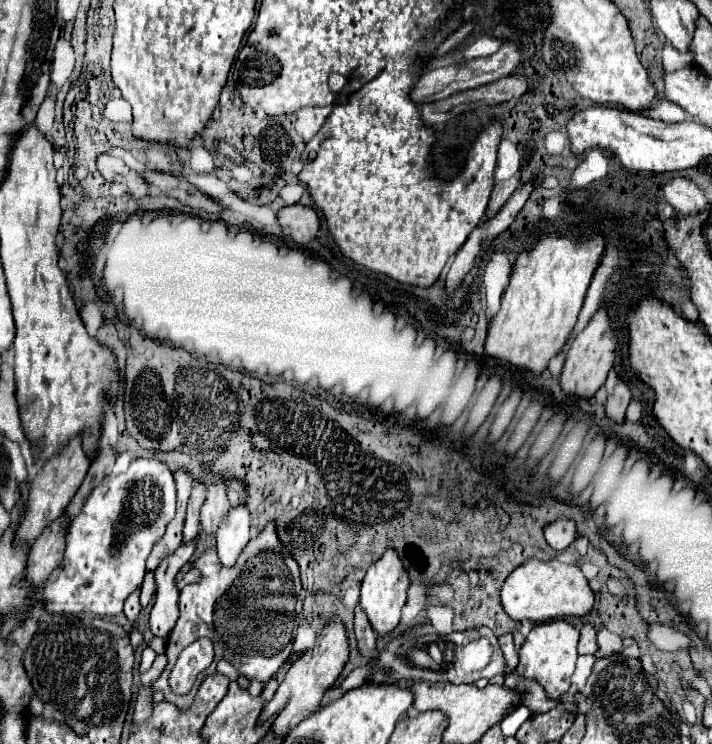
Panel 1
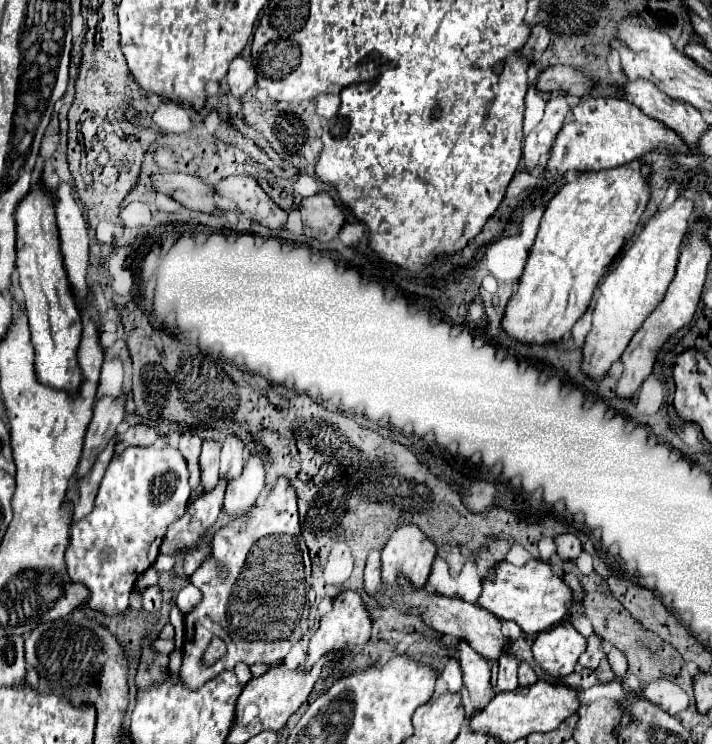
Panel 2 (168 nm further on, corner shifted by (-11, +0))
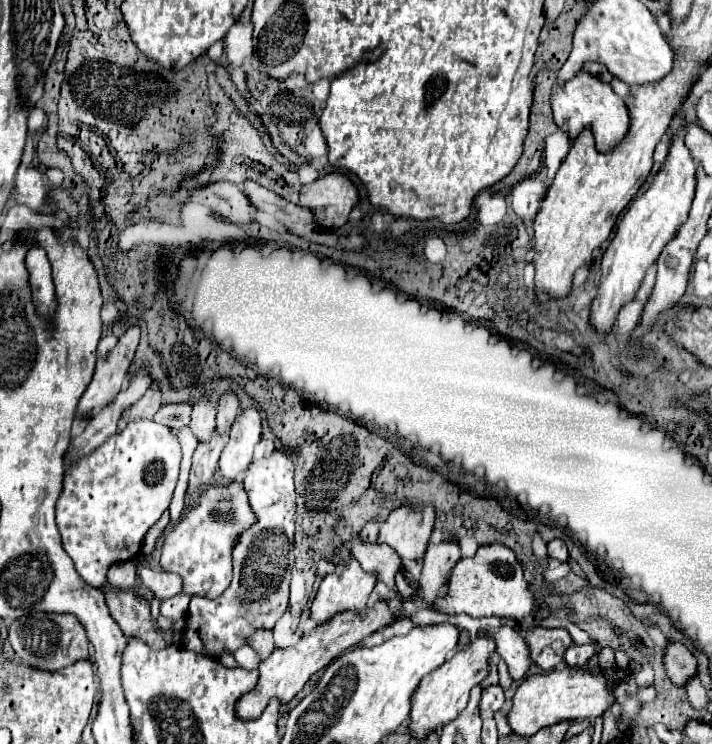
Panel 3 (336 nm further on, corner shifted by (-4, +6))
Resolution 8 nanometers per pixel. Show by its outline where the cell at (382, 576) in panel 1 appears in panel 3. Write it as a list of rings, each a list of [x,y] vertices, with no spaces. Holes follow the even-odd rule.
[[[402,504],[380,526],[378,542],[394,548],[400,558],[422,560],[434,528],[434,516],[430,504]]]

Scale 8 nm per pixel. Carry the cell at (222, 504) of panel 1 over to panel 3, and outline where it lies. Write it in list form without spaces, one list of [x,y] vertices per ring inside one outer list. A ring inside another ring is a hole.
[[[224,392],[218,400],[218,414],[216,414],[216,430],[230,430],[236,414],[240,412],[240,402],[234,392]]]

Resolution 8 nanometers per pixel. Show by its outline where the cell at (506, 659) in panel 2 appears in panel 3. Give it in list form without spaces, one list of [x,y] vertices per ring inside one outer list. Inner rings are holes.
[[[488,686],[480,698],[480,714],[482,712],[496,712],[504,706],[504,690],[500,686]]]

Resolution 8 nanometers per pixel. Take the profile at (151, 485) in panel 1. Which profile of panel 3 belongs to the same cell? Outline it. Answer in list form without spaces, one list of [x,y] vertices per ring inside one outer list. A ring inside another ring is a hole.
[[[132,420],[122,432],[112,434],[102,446],[88,456],[72,462],[64,474],[64,488],[56,502],[56,526],[62,538],[62,548],[74,562],[82,580],[94,588],[106,582],[106,572],[116,562],[132,560],[140,554],[142,538],[162,512],[170,506],[174,486],[178,482],[180,444],[168,426],[154,420]]]

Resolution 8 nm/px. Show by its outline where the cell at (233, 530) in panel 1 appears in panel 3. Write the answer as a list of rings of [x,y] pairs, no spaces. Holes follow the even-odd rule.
[[[254,406],[242,410],[236,416],[230,428],[230,440],[224,446],[220,462],[218,462],[222,478],[226,482],[240,480],[244,470],[250,466],[254,446],[260,440],[260,422],[262,422],[260,412]]]

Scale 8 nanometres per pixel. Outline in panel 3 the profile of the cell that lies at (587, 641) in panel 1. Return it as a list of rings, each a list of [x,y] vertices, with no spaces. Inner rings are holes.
[[[572,644],[566,654],[564,654],[564,662],[568,666],[584,666],[594,654],[598,652],[598,644]]]

